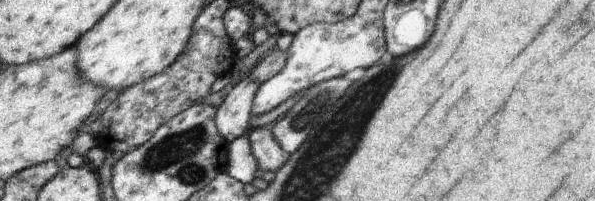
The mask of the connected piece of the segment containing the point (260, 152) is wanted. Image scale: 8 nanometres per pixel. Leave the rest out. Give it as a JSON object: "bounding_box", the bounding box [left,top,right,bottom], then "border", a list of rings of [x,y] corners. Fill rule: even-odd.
{"bounding_box":[247,129,288,172],"border":[[[251,129],[247,137],[250,139],[252,153],[254,153],[261,171],[274,172],[278,171],[280,167],[284,167],[288,154],[284,152],[283,147],[280,147],[280,143],[272,135],[271,129]]]}

